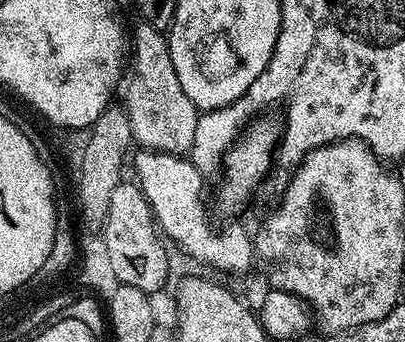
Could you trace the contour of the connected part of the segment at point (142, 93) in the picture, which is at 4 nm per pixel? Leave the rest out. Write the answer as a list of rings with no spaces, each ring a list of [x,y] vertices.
[[[138,24],[132,30],[132,66],[134,62],[134,71],[129,71],[126,86],[126,102],[124,101],[124,109],[130,127],[132,128],[132,136],[134,142],[144,150],[159,150],[161,154],[177,154],[185,155],[192,148],[192,136],[196,136],[196,120],[199,111],[192,104],[192,100],[188,100],[184,88],[180,88],[180,80],[176,76],[176,68],[172,68],[172,56],[168,52],[168,44],[166,43],[166,35],[157,26],[149,24]]]

